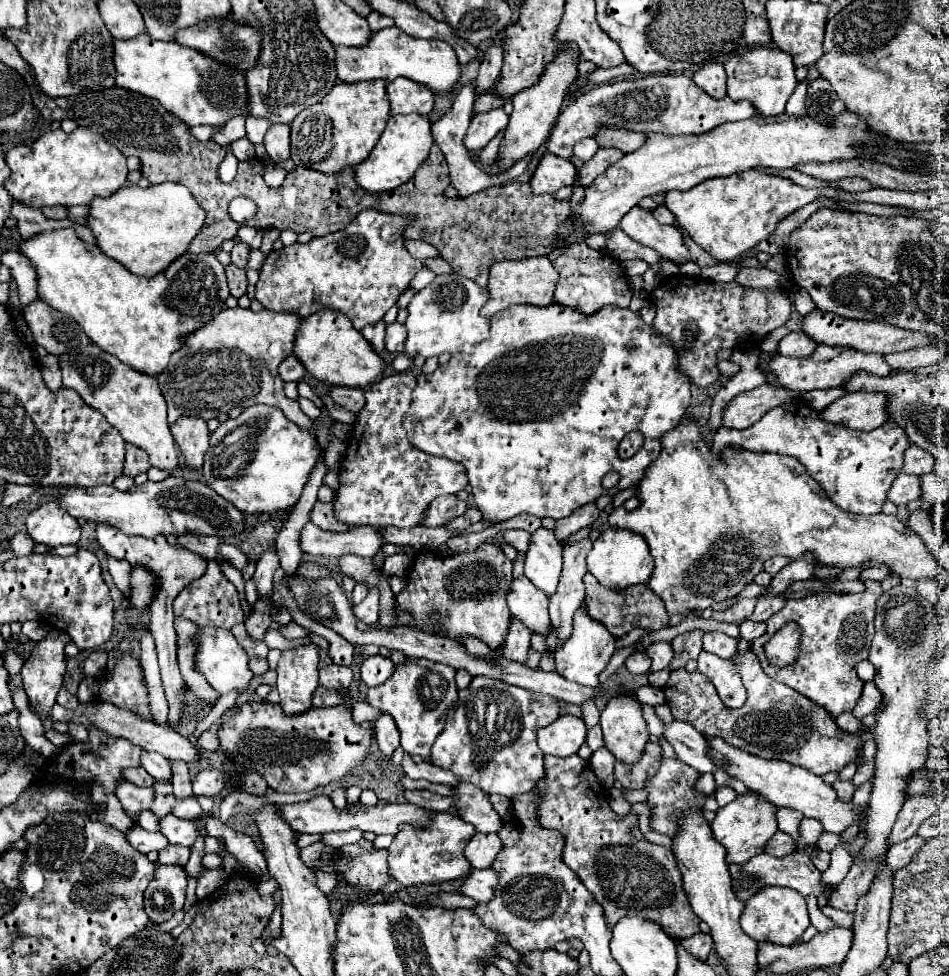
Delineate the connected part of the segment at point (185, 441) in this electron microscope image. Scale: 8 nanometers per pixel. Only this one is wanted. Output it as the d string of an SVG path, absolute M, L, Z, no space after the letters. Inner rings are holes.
M181 417L171 425L171 435L183 451L185 463L193 469L201 469L203 455L209 447L207 423L199 417Z

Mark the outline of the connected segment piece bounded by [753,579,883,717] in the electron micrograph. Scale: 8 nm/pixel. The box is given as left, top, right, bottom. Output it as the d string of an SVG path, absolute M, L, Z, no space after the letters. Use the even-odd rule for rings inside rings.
M863 581L865 591L861 593L813 593L803 599L787 599L783 609L767 619L767 633L755 639L753 651L759 655L765 673L775 681L781 681L811 701L825 707L833 717L843 711L851 711L861 697L863 681L855 673L855 665L869 655L869 645L873 639L873 617L875 603L883 589L879 581ZM787 623L795 623L801 629L799 655L793 665L775 671L765 657L765 643Z

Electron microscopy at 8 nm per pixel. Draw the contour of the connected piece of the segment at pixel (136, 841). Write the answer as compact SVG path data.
M135 825L131 829L131 833L127 835L127 841L131 843L131 847L135 847L141 853L149 853L149 851L159 851L163 847L167 847L167 839L163 839L163 835L159 833L149 833L145 829L141 829L139 825Z

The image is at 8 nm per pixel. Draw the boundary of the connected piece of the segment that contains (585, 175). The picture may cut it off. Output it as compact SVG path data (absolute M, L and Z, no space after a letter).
M599 149L581 169L579 169L579 183L587 187L587 183L593 183L597 175L601 175L609 165L617 163L617 159L623 157L623 151L619 149Z

